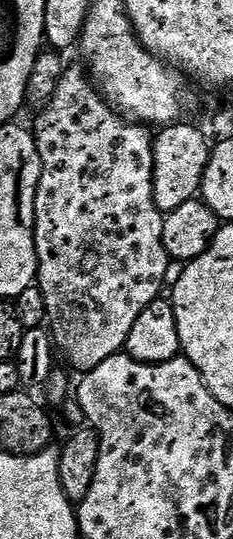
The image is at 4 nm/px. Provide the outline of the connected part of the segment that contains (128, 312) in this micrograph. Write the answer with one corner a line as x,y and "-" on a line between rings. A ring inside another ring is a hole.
66,66
58,81
55,93
50,97
49,102
40,108
41,116
37,119
37,124
32,124
31,130
37,148
39,149
39,161
41,162
41,176
37,186
37,196
35,197
35,249
37,250
37,281
36,286
41,288
43,301
45,302
45,314
47,316
47,327
51,332
51,338
56,350
77,370
77,373
84,373
103,365
107,357
118,354
124,348
127,337
131,333
131,325
135,325
135,320
151,301
155,301
162,294
161,286
165,283
165,278
169,275
171,260
167,249
163,245
163,225
165,215
153,200
153,141
148,126
136,121
130,121
119,111
114,111
101,92
97,90
92,78
87,74
84,66

